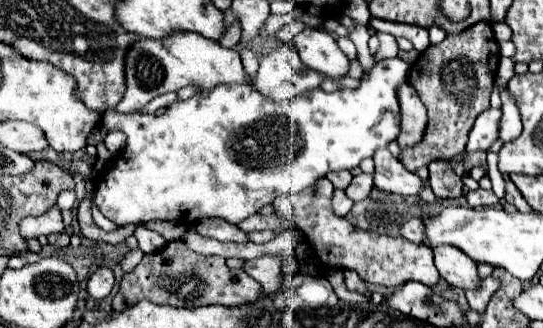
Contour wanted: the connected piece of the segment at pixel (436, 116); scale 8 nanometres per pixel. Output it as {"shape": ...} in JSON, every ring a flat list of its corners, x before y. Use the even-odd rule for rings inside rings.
{"shape":[[475,24,461,34,447,35,441,44,429,46,421,52,417,62,411,66,409,84,421,96,421,102,429,112,429,124,421,144,401,152,401,162,411,172,429,166,429,186,437,198,459,198,463,194,463,178,453,172,447,160,465,152,467,134,473,128,475,118,489,108,497,66,499,46,491,24]]}

